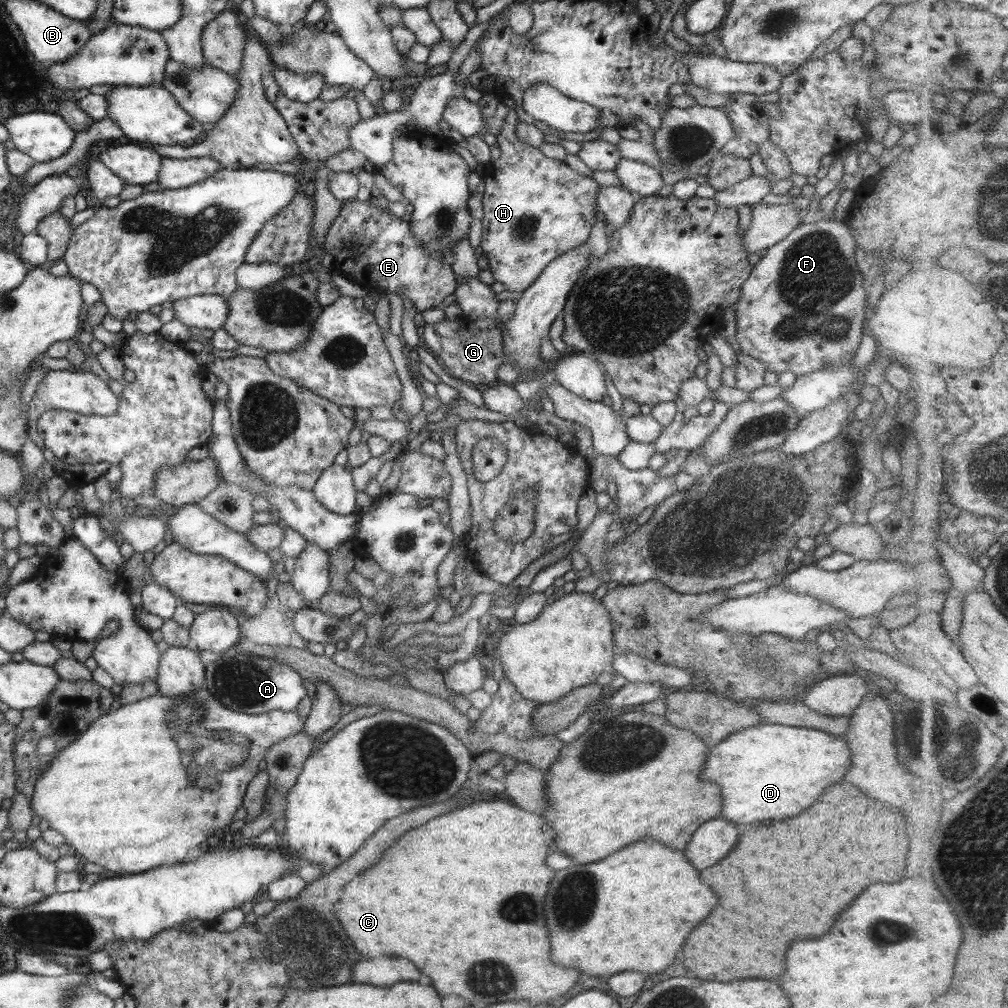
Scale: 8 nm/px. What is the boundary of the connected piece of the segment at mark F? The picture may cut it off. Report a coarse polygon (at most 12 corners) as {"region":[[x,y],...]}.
{"region":[[845,221],[799,222],[735,306],[740,352],[851,364],[867,284]]}

